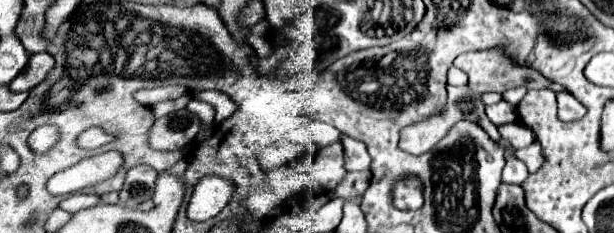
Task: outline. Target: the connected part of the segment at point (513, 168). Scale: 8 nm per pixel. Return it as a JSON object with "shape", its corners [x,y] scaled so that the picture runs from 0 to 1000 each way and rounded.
{"shape":[[[822,648],[822,725],[819,725],[819,777],[849,794],[858,768],[858,717],[849,682],[839,674],[839,648]]]}

